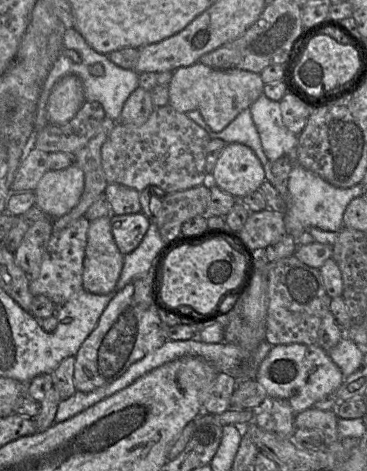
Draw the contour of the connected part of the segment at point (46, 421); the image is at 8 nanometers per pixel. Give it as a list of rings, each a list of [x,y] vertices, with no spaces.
[[[51,373],[34,377],[26,387],[26,394],[40,405],[39,413],[34,417],[38,432],[43,432],[55,423],[55,415],[61,398],[57,392]]]

